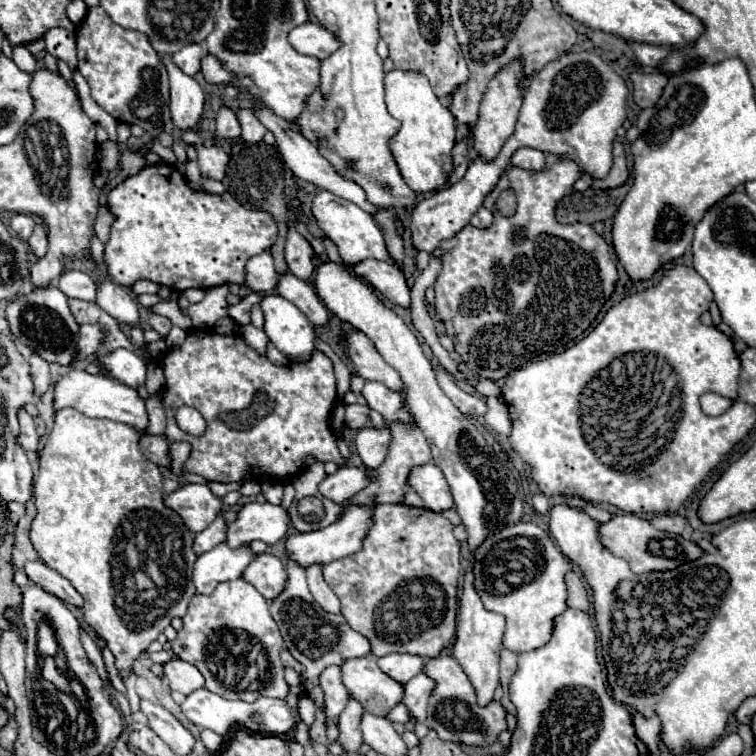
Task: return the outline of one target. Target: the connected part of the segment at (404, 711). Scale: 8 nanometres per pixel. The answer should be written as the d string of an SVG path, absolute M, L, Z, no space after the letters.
M402 703L396 705L396 707L388 713L388 719L390 719L390 721L400 721L400 723L408 723L410 717L412 717L412 715L410 715L408 707L404 707Z

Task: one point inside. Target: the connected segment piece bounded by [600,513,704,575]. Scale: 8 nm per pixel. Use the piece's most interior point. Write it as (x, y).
(630, 537)

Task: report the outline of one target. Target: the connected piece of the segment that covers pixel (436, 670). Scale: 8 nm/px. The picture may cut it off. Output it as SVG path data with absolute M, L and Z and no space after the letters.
M438 655L430 659L424 667L424 673L436 681L436 689L430 695L428 703L428 717L426 723L438 733L442 741L452 743L464 743L472 747L484 747L496 743L500 733L508 727L506 725L506 709L500 701L488 703L486 707L480 707L476 703L476 691L472 683L468 681L466 673L458 665L458 661L452 655Z

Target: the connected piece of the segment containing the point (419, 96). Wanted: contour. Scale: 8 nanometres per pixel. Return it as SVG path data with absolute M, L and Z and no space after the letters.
M392 69L384 77L386 87L386 105L392 117L402 125L396 135L390 139L390 151L400 167L400 175L416 193L428 193L448 183L448 177L454 169L450 151L456 143L456 121L448 107L440 103L432 91L428 77L418 71L400 71Z

